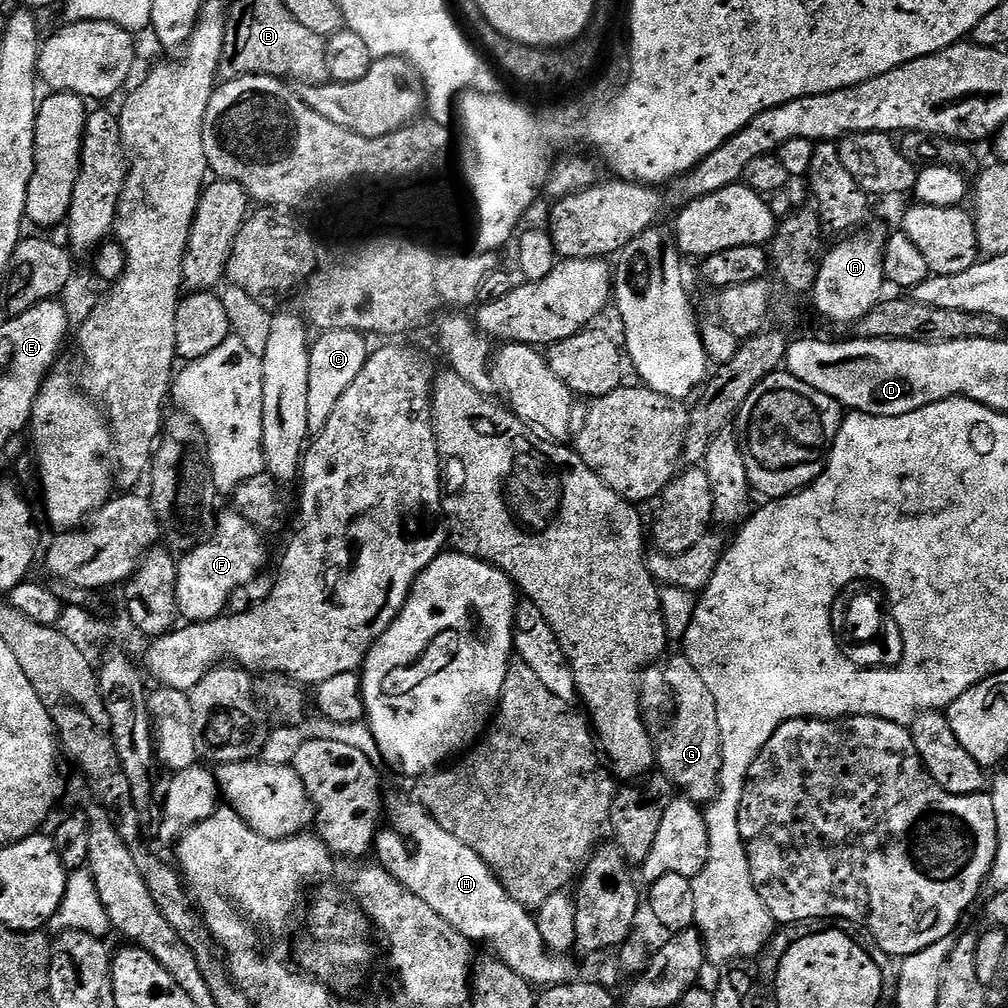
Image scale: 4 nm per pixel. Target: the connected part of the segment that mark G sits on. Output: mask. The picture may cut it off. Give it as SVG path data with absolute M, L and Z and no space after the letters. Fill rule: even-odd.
M687 662L681 664L657 663L649 667L638 681L640 706L644 718L644 725L652 739L652 746L656 749L656 764L678 787L683 795L694 803L707 806L716 799L720 790L720 730L718 728L718 706L714 706L714 694L706 687L706 682L694 670L694 666Z

